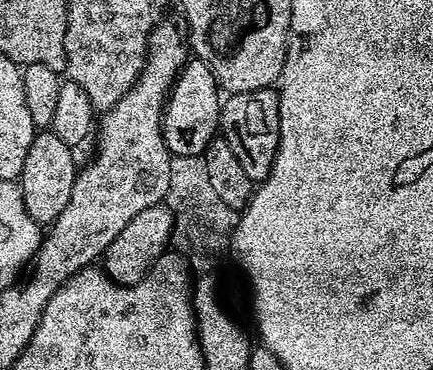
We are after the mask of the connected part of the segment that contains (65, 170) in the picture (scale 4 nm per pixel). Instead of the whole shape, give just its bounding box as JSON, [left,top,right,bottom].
[19,131,79,227]

